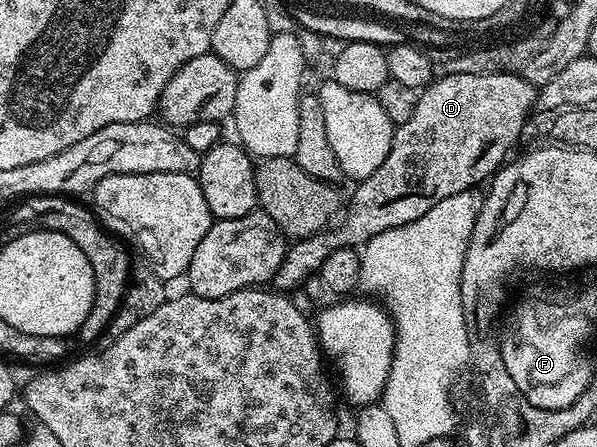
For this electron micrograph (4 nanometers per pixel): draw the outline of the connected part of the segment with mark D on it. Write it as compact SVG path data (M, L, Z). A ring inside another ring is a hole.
M509 71L490 75L455 73L434 78L433 82L418 94L415 114L394 130L393 144L387 153L387 161L383 161L383 165L379 165L379 169L375 169L371 177L360 180L354 186L357 188L354 189L353 196L350 199L348 196L347 206L332 229L318 231L306 239L296 240L286 250L283 261L271 280L272 286L281 293L292 292L292 287L300 288L310 277L316 276L323 261L327 261L327 257L335 249L360 248L371 237L387 233L387 229L399 229L399 225L407 225L423 217L423 213L427 213L431 205L439 205L439 201L455 197L455 193L474 190L496 175L498 167L510 158L509 150L516 145L517 138L525 127L525 118L539 99L538 88L527 82L522 74L513 74Z

